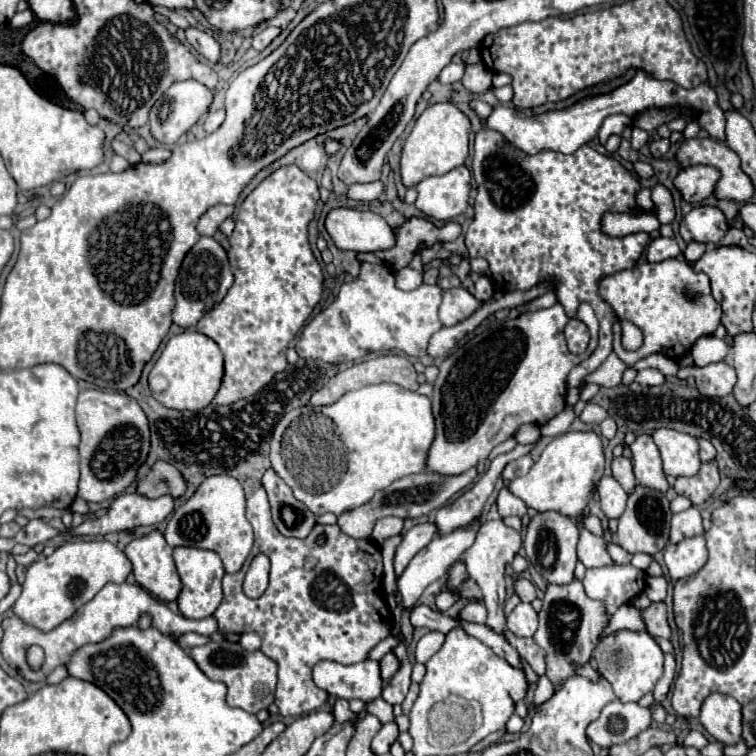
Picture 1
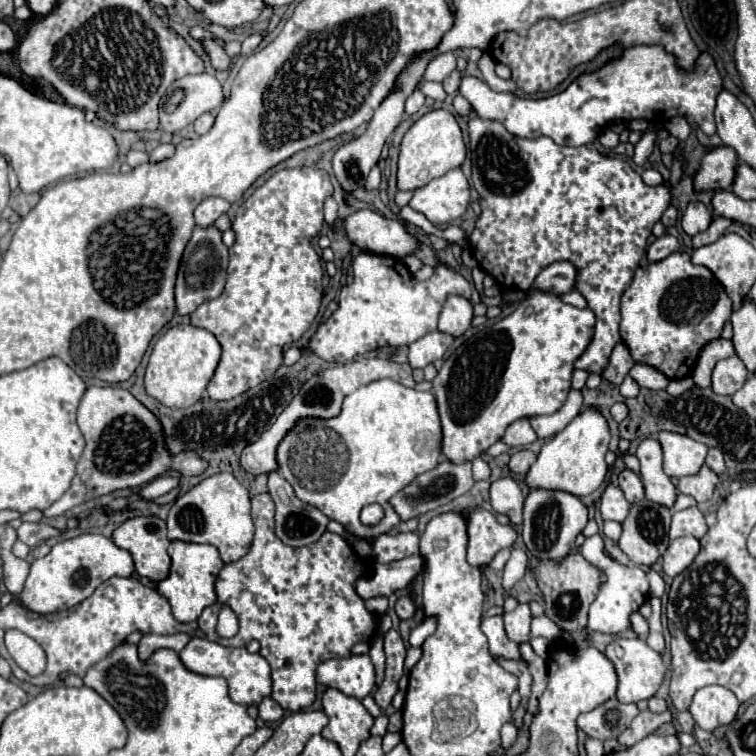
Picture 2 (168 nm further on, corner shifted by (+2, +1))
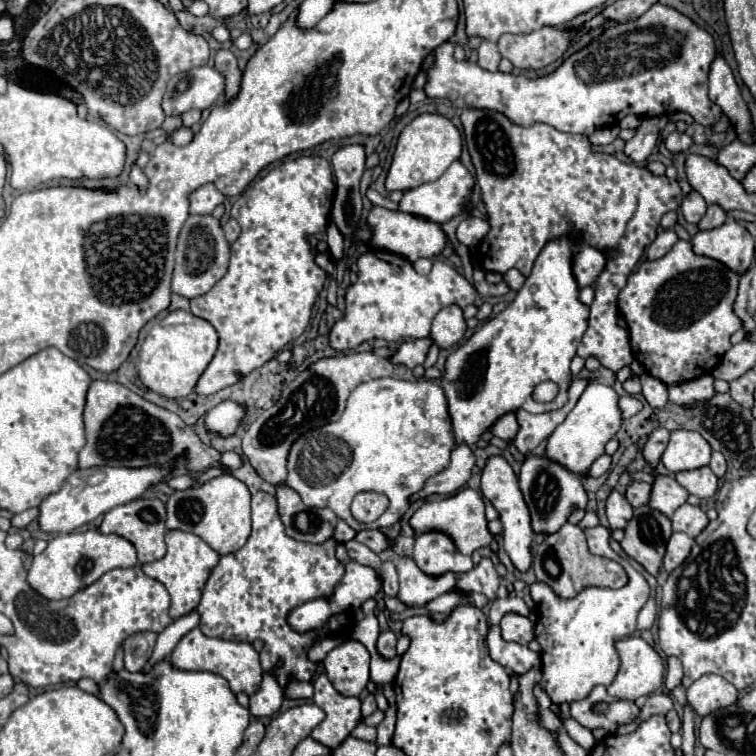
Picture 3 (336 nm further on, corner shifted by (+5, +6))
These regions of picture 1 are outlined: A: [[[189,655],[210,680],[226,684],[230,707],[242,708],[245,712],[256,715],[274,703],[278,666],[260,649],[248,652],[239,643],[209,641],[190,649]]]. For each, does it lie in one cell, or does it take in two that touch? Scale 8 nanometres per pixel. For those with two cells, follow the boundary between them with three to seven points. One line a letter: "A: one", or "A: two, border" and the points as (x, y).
A: one

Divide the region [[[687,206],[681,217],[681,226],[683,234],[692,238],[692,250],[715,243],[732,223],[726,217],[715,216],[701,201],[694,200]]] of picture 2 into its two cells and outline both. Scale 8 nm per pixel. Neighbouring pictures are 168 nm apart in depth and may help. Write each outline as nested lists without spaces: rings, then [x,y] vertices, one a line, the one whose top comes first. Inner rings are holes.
[[[694,200],[687,206],[681,217],[681,226],[683,234],[694,237],[710,227],[714,214],[701,201]]]
[[[713,216],[712,224],[703,233],[698,233],[692,238],[693,249],[700,249],[710,243],[715,243],[716,240],[723,235],[725,230],[731,225],[732,221],[726,217]]]

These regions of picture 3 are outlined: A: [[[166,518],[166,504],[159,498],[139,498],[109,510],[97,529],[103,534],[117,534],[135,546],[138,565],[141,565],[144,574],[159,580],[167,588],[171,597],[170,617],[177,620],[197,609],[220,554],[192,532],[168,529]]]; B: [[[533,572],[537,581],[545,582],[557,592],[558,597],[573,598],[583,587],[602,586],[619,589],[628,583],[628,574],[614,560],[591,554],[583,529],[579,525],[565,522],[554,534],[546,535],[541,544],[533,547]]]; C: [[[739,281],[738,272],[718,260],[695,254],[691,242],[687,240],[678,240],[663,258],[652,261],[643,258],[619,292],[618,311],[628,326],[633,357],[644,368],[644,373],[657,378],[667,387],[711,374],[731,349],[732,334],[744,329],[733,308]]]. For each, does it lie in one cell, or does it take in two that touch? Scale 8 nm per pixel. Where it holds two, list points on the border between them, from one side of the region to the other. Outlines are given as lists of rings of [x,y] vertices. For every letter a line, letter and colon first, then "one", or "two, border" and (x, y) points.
A: two, border (168, 529), (163, 536), (165, 552), (158, 559), (141, 565)
B: one
C: one

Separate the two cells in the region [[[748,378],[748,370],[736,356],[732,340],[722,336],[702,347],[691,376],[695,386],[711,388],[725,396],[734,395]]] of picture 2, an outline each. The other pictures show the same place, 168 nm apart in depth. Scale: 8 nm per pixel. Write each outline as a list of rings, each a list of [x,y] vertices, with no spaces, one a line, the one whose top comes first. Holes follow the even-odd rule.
[[[714,339],[706,343],[698,354],[698,359],[694,365],[691,379],[694,380],[695,386],[711,388],[711,374],[714,366],[718,361],[728,359],[735,355],[732,340]]]
[[[736,354],[718,361],[711,374],[711,391],[718,395],[732,396],[746,383],[748,370]]]

